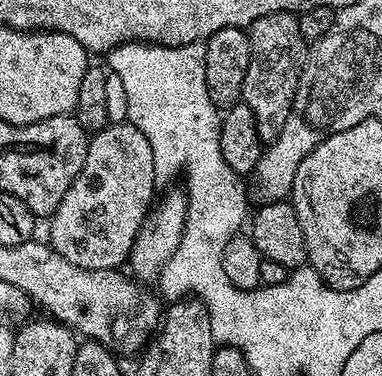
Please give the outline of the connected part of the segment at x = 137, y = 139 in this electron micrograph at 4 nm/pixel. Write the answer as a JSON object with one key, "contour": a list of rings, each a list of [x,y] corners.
{"contour":[[[127,121],[109,123],[89,138],[86,161],[78,177],[74,177],[70,189],[66,189],[66,197],[62,197],[58,209],[50,217],[49,223],[52,224],[48,227],[47,242],[58,253],[62,253],[70,265],[78,265],[83,271],[114,271],[123,268],[157,198],[156,186],[158,180],[154,173],[154,149],[150,149],[146,133]]]}

